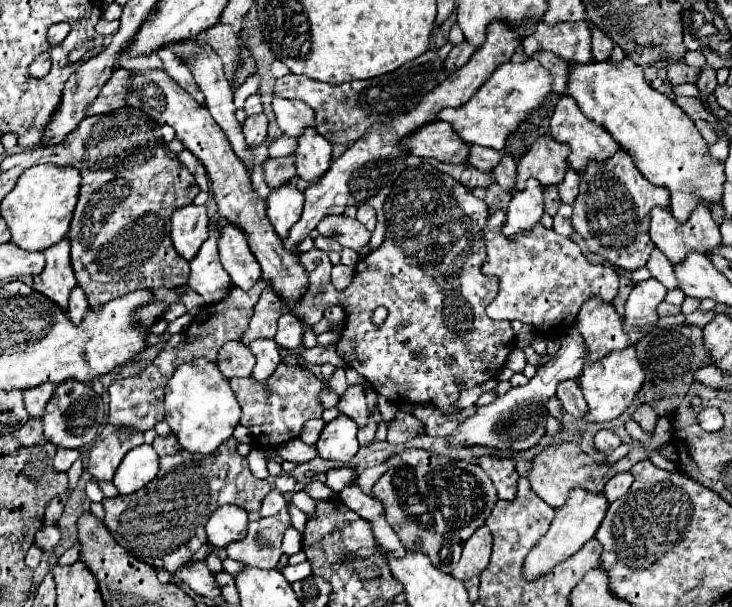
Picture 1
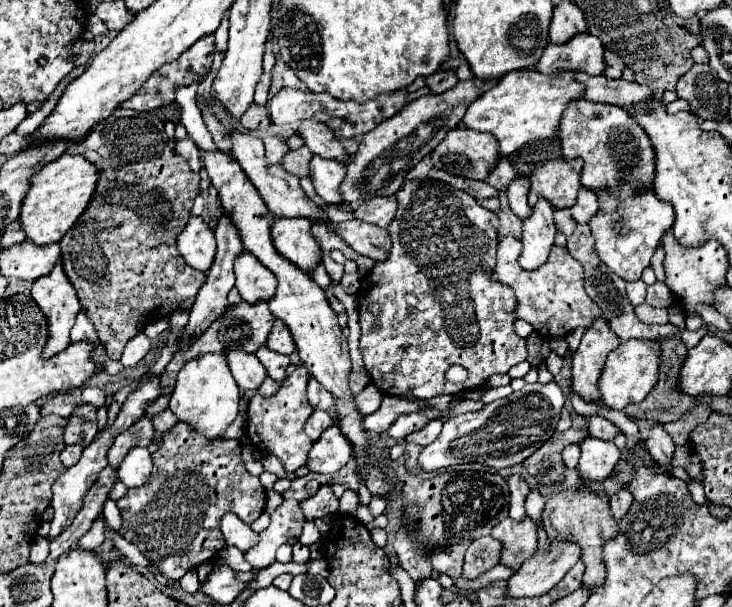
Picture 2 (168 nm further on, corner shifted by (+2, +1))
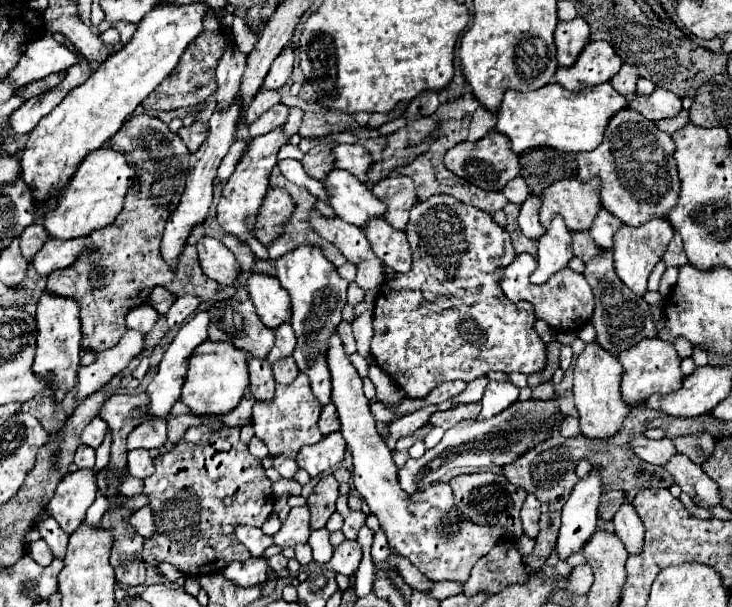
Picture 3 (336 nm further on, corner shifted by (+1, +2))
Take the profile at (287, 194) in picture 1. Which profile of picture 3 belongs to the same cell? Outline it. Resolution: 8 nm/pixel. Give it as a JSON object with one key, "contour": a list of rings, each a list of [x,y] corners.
{"contour":[[[302,243],[296,249],[276,259],[276,277],[280,285],[290,293],[292,299],[292,319],[290,325],[296,333],[296,349],[294,361],[302,373],[310,377],[310,387],[316,399],[322,405],[330,403],[330,385],[328,385],[328,369],[324,365],[324,341],[328,333],[338,327],[342,319],[342,307],[346,303],[348,281],[342,279],[336,267],[324,257],[322,249],[314,243]]]}

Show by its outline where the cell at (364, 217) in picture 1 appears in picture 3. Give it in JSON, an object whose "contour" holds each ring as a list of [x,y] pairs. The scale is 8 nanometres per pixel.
{"contour":[[[392,173],[392,177],[378,181],[372,187],[372,193],[374,193],[374,197],[378,197],[386,205],[386,213],[382,219],[388,225],[392,225],[394,229],[404,229],[408,223],[410,207],[418,199],[412,179],[408,179],[400,173]]]}

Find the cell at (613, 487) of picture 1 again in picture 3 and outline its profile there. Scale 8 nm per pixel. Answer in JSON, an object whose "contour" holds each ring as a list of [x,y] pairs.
{"contour":[[[624,503],[614,515],[614,531],[622,539],[628,553],[640,553],[644,541],[644,525],[632,503]]]}

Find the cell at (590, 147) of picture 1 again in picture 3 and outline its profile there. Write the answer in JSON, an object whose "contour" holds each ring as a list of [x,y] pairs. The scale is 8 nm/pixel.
{"contour":[[[620,109],[618,113],[614,113],[610,117],[602,143],[594,151],[576,153],[578,177],[582,181],[586,181],[588,177],[598,175],[602,179],[602,185],[600,185],[602,205],[608,211],[612,211],[622,223],[638,227],[644,221],[648,221],[650,217],[666,217],[668,209],[672,209],[672,205],[676,205],[680,179],[678,179],[678,173],[676,173],[676,163],[674,163],[674,157],[672,157],[672,149],[674,149],[674,145],[672,145],[672,137],[668,133],[660,131],[652,121],[648,121],[640,113],[636,113],[632,109]]]}

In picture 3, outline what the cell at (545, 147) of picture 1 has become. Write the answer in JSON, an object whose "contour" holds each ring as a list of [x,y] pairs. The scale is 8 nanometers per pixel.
{"contour":[[[590,177],[588,181],[572,179],[560,179],[548,185],[542,193],[542,207],[540,207],[540,223],[542,227],[548,227],[548,221],[560,213],[566,221],[568,229],[590,229],[592,217],[596,217],[596,209],[600,209],[600,199],[596,197],[596,189],[600,189],[600,177]]]}

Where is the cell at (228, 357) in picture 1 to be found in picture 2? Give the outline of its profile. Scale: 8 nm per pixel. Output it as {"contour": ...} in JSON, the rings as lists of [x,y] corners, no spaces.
{"contour":[[[229,350],[227,352],[231,374],[237,386],[243,390],[257,390],[263,380],[267,378],[267,370],[257,360],[255,354],[245,354],[243,350]]]}

